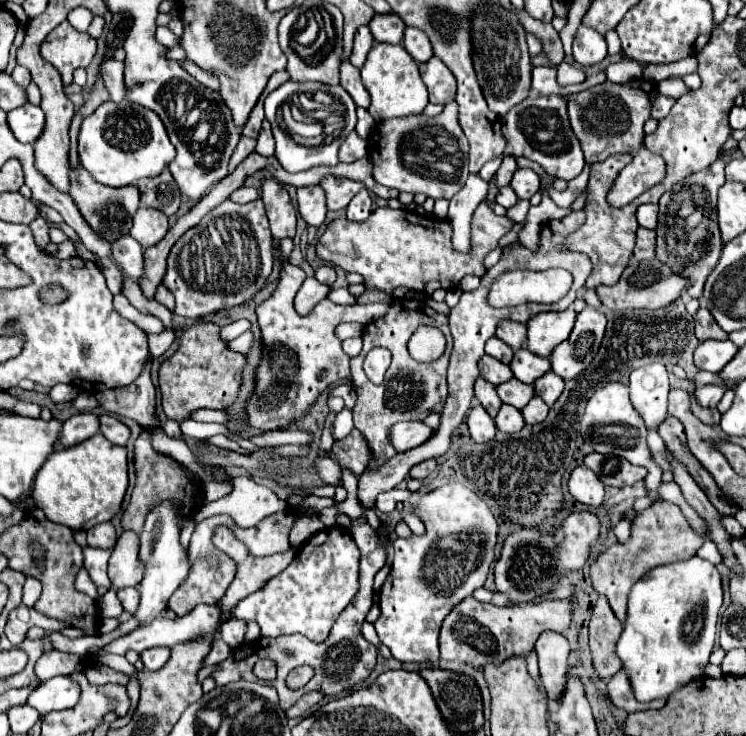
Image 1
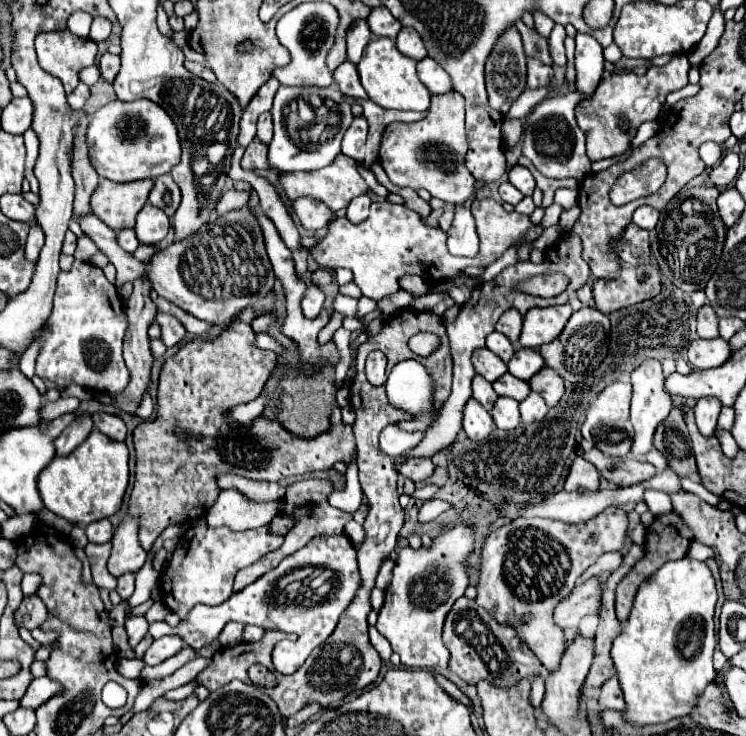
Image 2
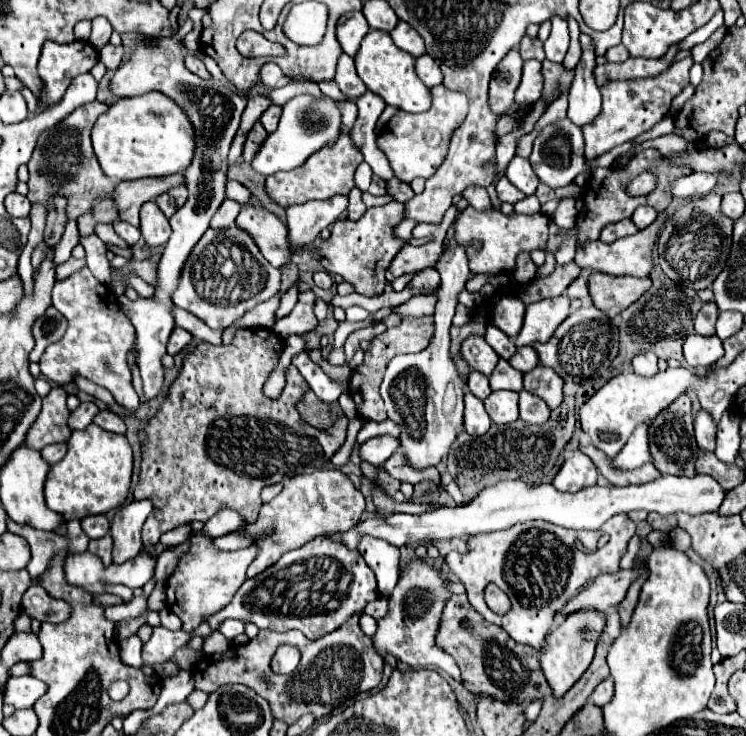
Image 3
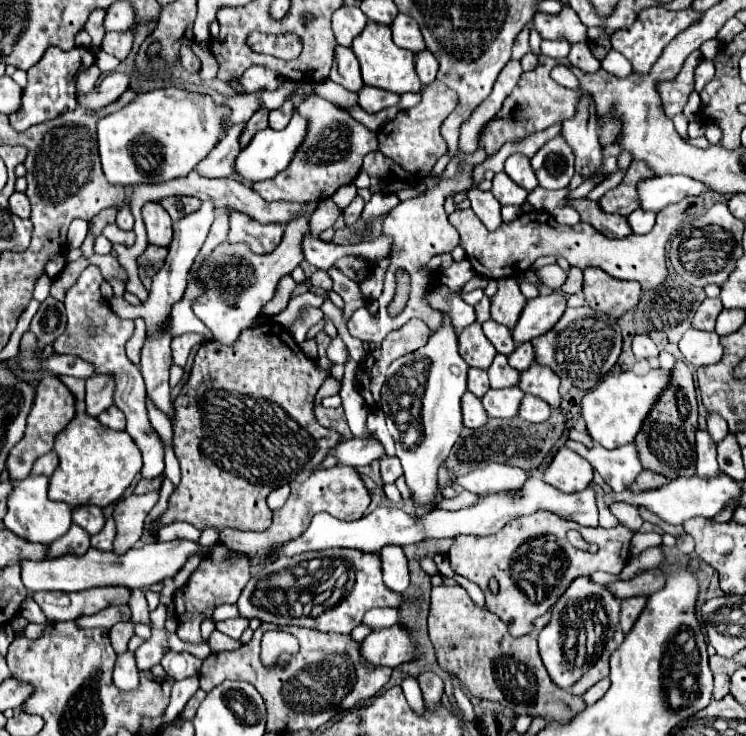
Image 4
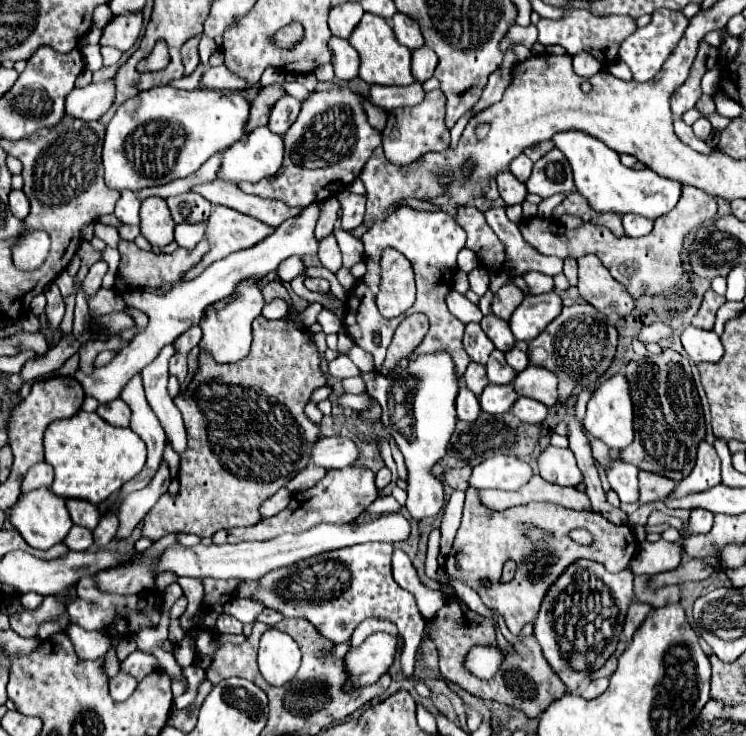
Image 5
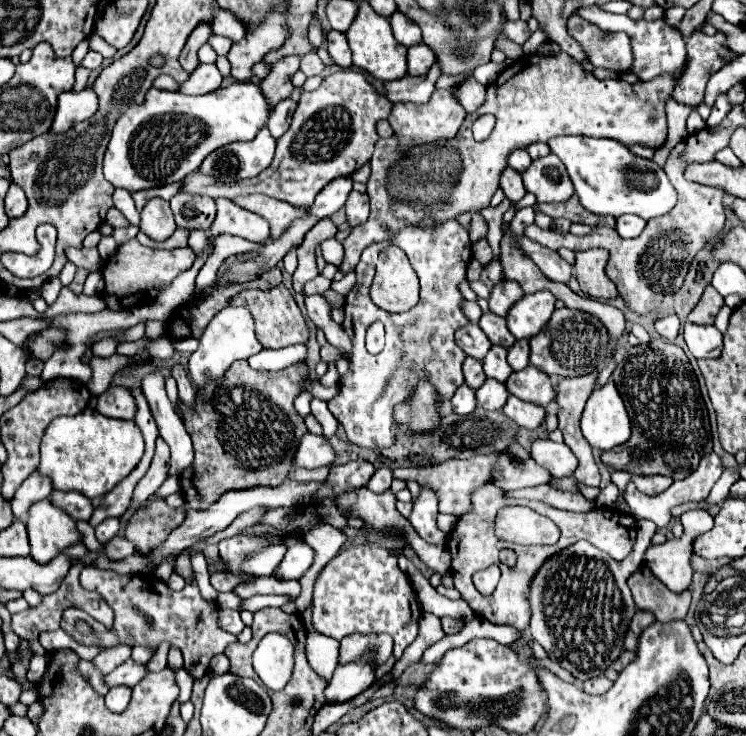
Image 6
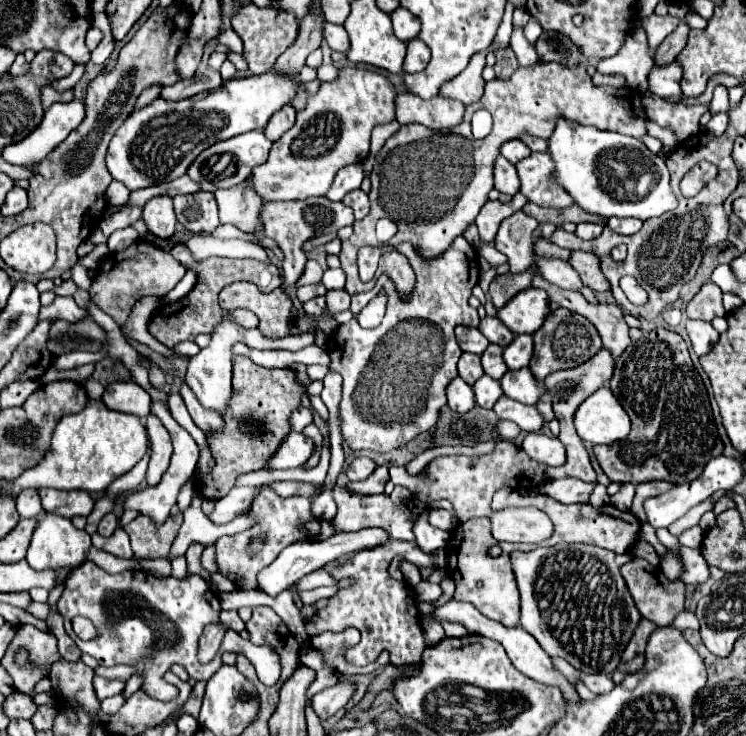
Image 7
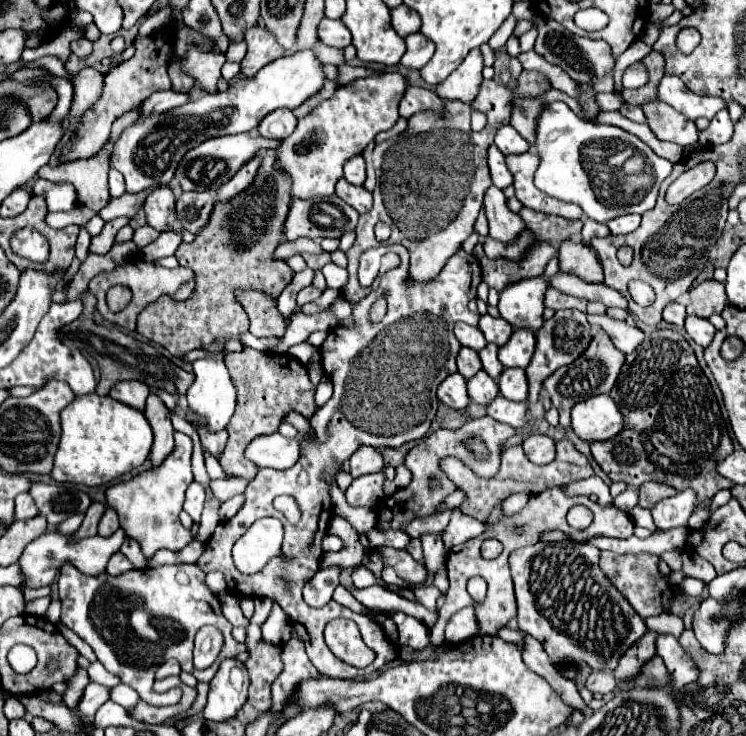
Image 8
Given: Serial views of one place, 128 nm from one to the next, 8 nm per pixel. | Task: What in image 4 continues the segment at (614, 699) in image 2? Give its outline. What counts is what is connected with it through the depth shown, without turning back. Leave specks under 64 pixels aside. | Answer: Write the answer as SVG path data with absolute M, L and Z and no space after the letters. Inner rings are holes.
M602 678L602 680L596 682L582 698L584 698L586 704L594 704L594 702L598 702L598 700L608 692L608 688L610 688L610 678Z

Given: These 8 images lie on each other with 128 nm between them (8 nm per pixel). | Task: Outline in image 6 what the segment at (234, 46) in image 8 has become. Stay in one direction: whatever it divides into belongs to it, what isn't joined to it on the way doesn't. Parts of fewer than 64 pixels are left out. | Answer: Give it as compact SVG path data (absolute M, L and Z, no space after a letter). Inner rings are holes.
M218 10L218 14L212 20L212 30L214 30L214 34L228 36L234 42L240 40L242 34L246 32L244 26L242 26L242 22L238 18L234 18L232 12L228 12L228 10Z

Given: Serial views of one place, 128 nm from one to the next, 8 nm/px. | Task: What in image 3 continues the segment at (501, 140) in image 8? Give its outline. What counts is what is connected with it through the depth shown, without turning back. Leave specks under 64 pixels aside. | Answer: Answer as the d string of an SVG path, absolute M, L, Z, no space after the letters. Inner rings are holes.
M514 156L512 162L508 164L506 168L506 178L518 188L522 190L526 196L534 194L536 192L536 186L538 186L538 176L534 174L530 162L526 158L520 158L520 156Z

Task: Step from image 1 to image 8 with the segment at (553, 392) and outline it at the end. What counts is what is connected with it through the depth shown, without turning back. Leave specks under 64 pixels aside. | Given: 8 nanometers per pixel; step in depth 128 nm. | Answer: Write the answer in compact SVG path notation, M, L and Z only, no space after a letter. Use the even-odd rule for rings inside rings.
M504 368L504 372L498 378L498 386L500 386L500 394L508 400L526 402L528 398L526 372L520 368Z

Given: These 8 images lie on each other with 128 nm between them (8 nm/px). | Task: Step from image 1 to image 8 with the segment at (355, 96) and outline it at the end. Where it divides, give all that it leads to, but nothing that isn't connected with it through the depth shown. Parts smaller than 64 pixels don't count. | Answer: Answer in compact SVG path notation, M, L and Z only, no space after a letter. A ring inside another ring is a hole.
M324 18L318 26L318 36L326 46L346 48L350 44L350 30L340 20Z

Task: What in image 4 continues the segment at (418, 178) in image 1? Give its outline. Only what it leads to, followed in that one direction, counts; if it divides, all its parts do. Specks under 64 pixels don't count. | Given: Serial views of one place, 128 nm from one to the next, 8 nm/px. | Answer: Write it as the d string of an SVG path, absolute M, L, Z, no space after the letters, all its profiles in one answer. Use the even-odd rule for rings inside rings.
M434 80L432 84L424 86L422 102L418 106L398 112L398 116L378 132L378 150L396 164L400 164L406 172L426 176L434 168L438 158L446 154L446 142L440 134L440 126L456 108L456 104L456 92L452 92L444 82ZM474 188L474 190L468 192L468 200L472 204L474 214L484 222L484 226L488 230L496 230L502 224L500 202L496 202L492 192L482 192L482 190Z

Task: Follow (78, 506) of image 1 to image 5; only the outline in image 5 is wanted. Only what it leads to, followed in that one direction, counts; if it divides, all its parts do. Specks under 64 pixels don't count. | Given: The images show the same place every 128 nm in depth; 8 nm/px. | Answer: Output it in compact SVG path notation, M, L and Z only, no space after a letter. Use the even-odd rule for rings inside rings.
M82 410L68 420L52 422L44 434L44 448L46 448L46 462L52 464L52 468L54 468L54 482L52 482L50 490L58 496L80 498L80 500L88 500L92 504L100 504L110 494L118 492L122 488L122 484L128 482L130 478L134 478L146 462L146 444L130 428L108 426L108 422L104 422L96 412L88 414Z

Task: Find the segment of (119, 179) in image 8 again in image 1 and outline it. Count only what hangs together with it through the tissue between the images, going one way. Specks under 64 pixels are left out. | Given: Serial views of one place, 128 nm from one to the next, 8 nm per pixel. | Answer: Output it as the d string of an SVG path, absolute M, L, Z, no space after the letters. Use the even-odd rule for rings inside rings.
M122 236L112 244L112 256L124 276L140 280L144 276L144 250L132 236Z

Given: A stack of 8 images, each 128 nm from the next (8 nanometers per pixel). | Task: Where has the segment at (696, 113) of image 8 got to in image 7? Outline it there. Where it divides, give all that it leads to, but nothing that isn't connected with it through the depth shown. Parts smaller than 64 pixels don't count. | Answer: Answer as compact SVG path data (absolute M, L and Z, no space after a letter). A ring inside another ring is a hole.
M670 62L666 66L652 66L652 72L648 74L648 90L656 96L682 96L680 92L680 76L682 76L682 64ZM716 86L716 88L714 88L714 98L712 98L712 104L710 104L710 114L726 112L728 108L730 108L728 88L726 88L726 86Z

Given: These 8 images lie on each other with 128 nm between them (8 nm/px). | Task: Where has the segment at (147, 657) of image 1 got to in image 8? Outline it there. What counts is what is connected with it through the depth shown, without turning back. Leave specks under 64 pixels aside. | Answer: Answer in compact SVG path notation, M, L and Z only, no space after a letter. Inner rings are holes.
M90 682L84 690L84 696L78 704L78 712L82 716L94 716L96 710L110 698L110 688L102 686L102 684L96 684L96 682Z

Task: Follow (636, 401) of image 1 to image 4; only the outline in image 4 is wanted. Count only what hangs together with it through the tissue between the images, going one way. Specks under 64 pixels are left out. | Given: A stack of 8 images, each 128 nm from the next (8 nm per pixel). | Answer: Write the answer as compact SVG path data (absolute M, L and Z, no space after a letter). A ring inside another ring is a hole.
M646 334L634 338L634 342L632 342L632 350L634 350L634 356L636 356L636 358L642 358L642 360L660 354L660 350L656 348L656 344L654 344L654 342L650 340L650 336L646 336ZM567 439L565 446L584 456L614 492L628 490L628 484L632 484L643 470L634 444L626 444L614 450L606 450L600 448L600 444L594 444L592 450L586 450L582 444Z

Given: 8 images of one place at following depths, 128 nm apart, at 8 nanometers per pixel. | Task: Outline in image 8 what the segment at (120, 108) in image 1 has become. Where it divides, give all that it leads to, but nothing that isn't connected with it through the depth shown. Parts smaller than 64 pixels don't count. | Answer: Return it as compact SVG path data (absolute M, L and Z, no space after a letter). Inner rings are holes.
M312 50L288 54L258 70L256 76L236 80L224 92L204 94L198 100L188 100L180 108L138 118L116 140L110 162L124 176L126 192L140 192L150 186L168 184L184 154L196 148L196 144L218 136L250 132L258 128L266 114L278 108L298 108L304 100L316 94L322 84L322 64L316 60Z

